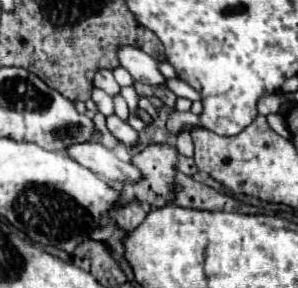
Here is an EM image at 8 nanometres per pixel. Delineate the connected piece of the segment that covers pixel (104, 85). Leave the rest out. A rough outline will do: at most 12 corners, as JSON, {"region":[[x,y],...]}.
{"region":[[101,70],[95,74],[93,86],[109,96],[119,94],[119,84],[109,72],[109,80],[101,80]]}

